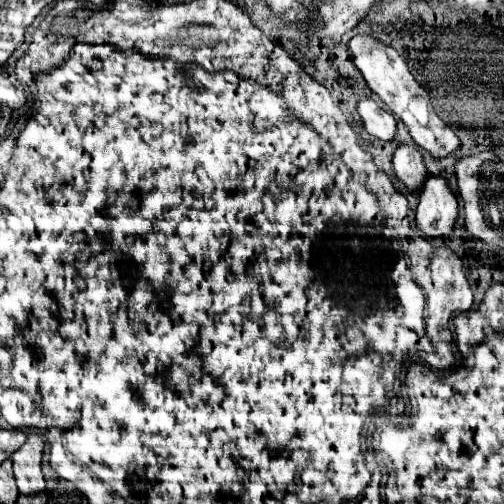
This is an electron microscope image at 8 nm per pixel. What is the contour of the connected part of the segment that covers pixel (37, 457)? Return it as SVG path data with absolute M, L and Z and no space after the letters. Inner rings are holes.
M28 434L26 444L12 454L14 476L20 494L30 496L46 492L46 480L42 476L42 454L44 440L40 434Z

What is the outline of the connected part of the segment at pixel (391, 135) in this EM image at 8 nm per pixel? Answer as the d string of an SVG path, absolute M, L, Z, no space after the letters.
M364 96L358 102L358 114L364 120L364 128L368 134L382 142L392 142L396 138L396 118L386 112L374 98Z

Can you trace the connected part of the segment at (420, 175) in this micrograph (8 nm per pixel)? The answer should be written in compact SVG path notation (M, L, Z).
M398 146L392 158L392 166L394 166L394 174L396 178L406 186L406 190L410 194L420 194L426 178L428 178L428 170L424 166L422 154L418 152L418 148L408 148L408 146Z

